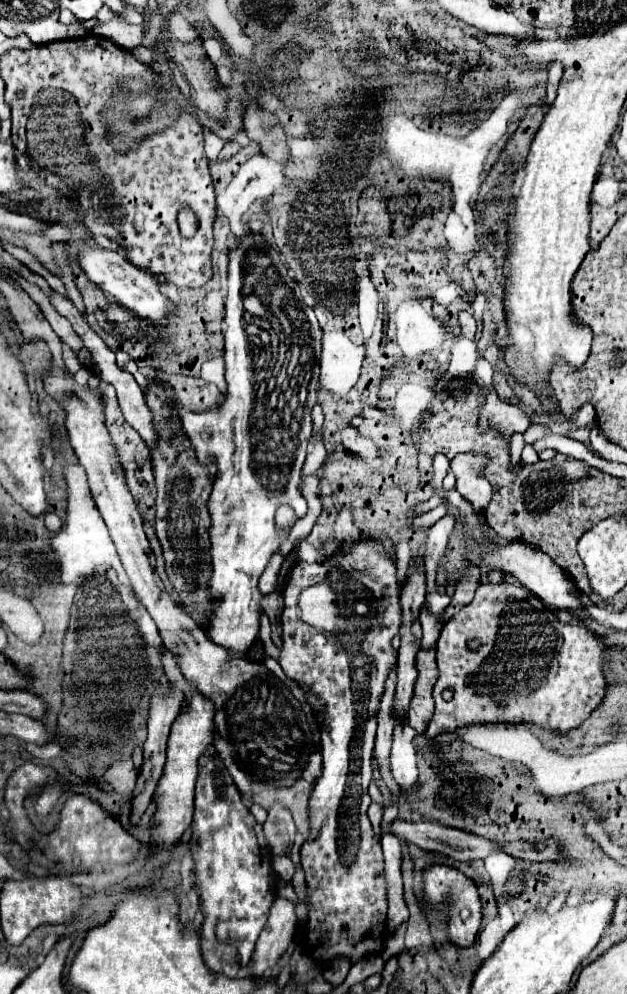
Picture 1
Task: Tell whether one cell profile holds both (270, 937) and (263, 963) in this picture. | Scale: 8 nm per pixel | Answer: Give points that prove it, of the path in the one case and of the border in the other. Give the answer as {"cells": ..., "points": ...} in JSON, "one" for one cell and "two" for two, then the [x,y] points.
{"cells":"one","points":[[264,950]]}

